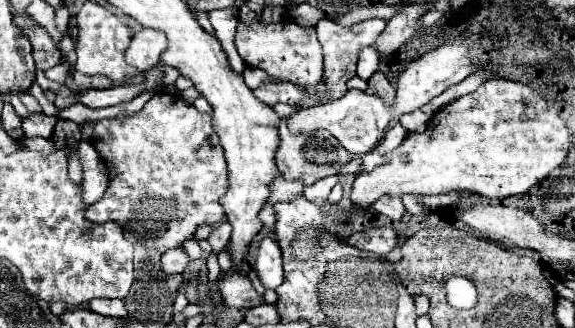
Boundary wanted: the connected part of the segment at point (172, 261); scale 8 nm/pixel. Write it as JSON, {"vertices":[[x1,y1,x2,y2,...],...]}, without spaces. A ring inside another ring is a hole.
{"vertices":[[169,249,163,257,161,257,161,269,165,271,165,273,169,273,169,275,173,275,173,273,183,273,185,271,185,267,187,267,187,263,189,263,189,259,187,259,187,253,185,253,185,249]]}

